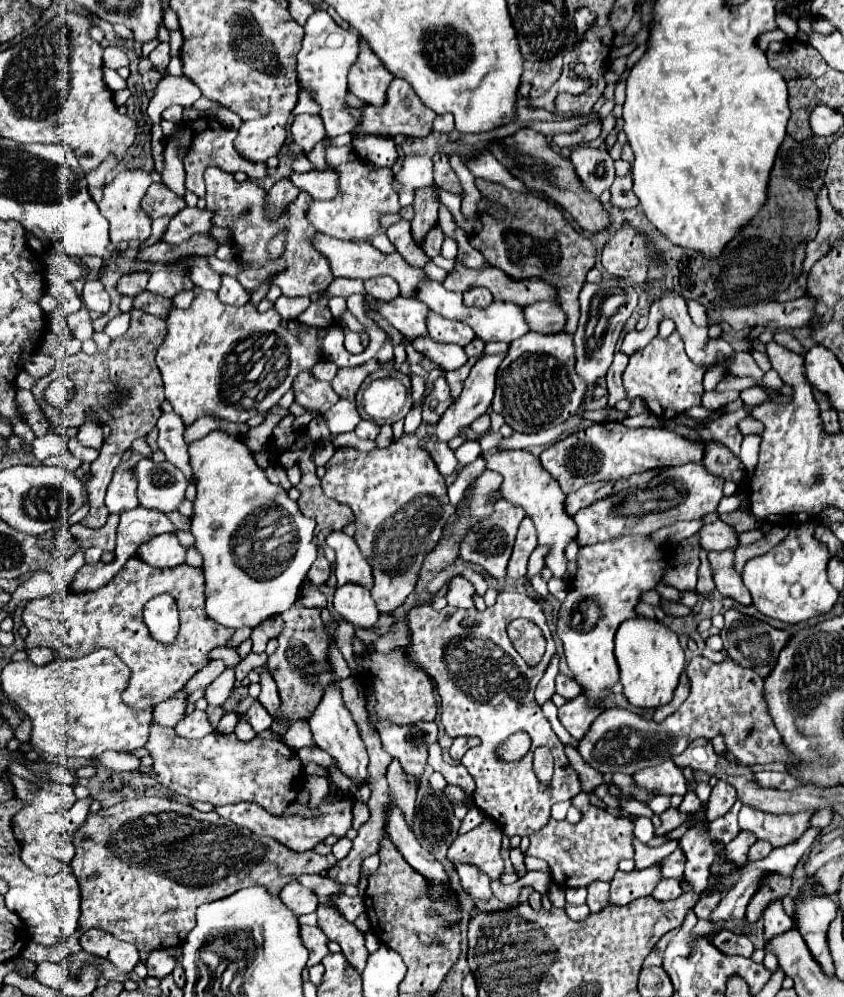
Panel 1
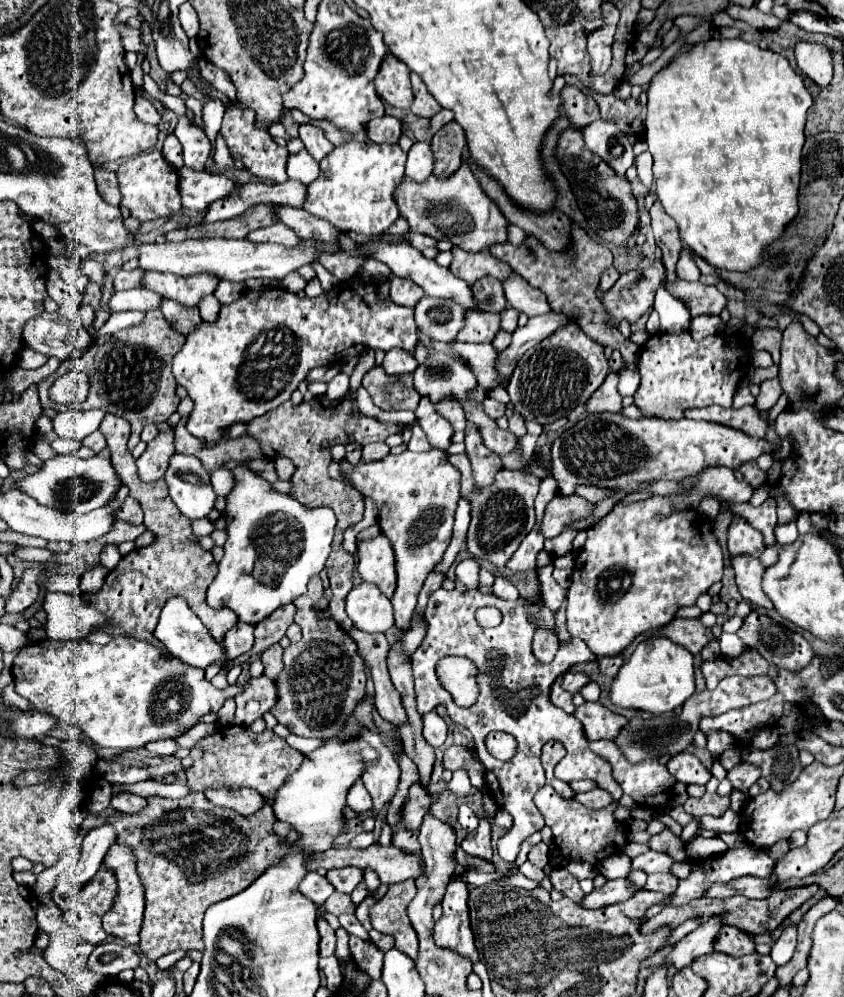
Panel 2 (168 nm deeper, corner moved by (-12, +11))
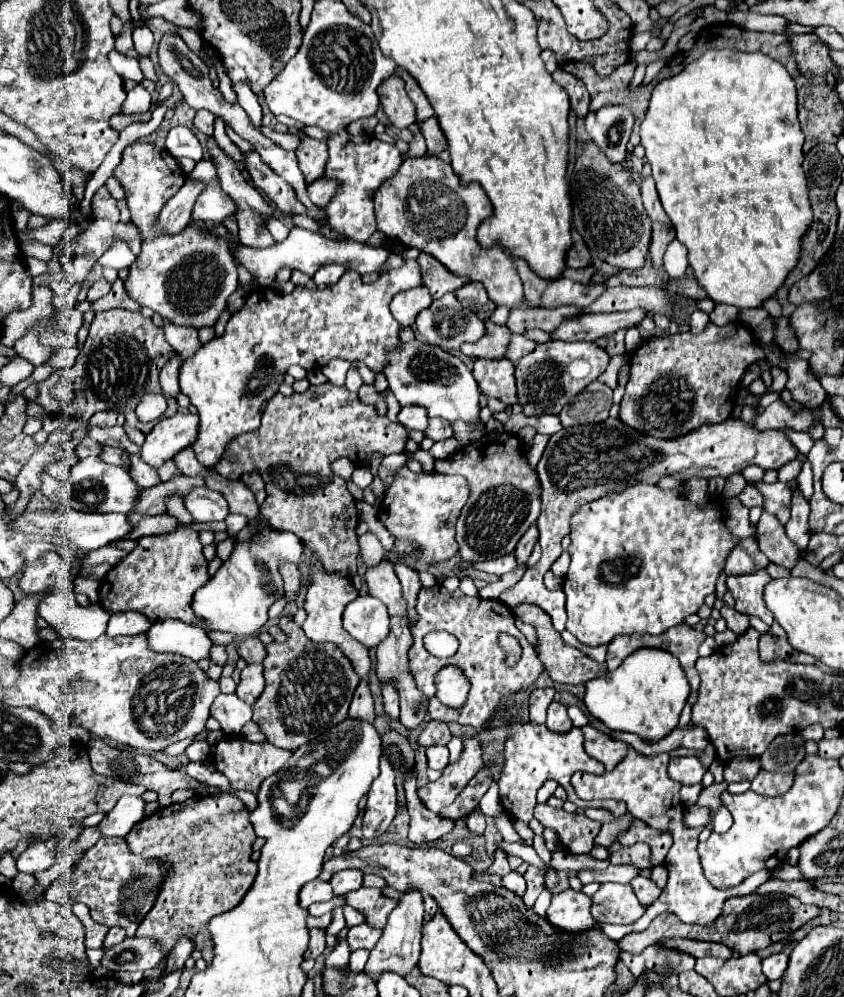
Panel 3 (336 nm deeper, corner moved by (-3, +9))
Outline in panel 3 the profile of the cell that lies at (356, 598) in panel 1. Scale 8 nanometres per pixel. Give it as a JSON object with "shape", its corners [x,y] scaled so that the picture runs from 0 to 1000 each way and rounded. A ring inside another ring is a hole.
{"shape":[[[424,598],[408,612],[408,630],[434,650],[445,650],[462,636],[462,618],[445,600]]]}

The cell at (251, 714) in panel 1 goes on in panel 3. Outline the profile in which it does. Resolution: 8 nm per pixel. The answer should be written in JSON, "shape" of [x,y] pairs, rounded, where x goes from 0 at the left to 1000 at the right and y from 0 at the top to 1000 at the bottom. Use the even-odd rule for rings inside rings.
{"shape":[[[294,666],[287,672],[287,680],[284,680],[280,698],[284,702],[289,702],[291,706],[301,706],[303,700],[310,696],[310,692],[313,692],[313,678],[310,678],[310,674],[313,674],[310,666]]]}

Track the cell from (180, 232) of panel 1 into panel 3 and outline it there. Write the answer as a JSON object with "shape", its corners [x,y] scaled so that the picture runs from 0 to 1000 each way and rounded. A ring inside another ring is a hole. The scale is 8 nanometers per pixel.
{"shape":[[[379,179],[377,183],[372,183],[372,187],[365,187],[365,197],[374,207],[384,209],[398,197],[398,191],[400,191],[400,183],[398,181]]]}

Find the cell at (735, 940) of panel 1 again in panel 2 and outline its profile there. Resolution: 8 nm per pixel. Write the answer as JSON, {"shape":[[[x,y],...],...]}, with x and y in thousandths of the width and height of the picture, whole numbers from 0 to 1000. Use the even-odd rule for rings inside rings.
{"shape":[[[859,929],[857,935],[852,935],[852,943],[847,943],[850,955],[861,955],[866,959],[883,959],[895,955],[895,943],[887,935],[880,935],[871,929]]]}

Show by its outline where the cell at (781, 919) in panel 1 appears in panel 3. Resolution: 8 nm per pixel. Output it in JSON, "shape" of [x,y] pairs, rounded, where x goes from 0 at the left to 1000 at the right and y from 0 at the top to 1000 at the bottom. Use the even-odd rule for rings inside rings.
{"shape":[[[929,955],[910,959],[908,963],[903,963],[903,975],[905,975],[905,979],[910,979],[910,983],[927,981],[931,969],[934,969],[934,959]]]}

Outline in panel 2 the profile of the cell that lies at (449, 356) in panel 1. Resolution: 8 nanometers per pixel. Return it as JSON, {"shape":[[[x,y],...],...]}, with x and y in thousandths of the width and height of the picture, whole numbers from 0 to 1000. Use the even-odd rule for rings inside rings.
{"shape":[[[532,343],[534,351],[541,353],[551,365],[560,371],[565,383],[575,391],[584,391],[591,385],[598,385],[591,381],[586,373],[586,355],[589,351],[582,345],[563,345],[563,343]]]}

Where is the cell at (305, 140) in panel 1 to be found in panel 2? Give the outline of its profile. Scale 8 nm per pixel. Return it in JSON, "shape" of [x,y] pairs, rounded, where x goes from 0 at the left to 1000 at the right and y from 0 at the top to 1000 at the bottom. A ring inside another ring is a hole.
{"shape":[[[368,122],[357,124],[357,128],[354,128],[354,138],[357,138],[357,142],[361,144],[364,152],[366,152],[376,162],[380,162],[383,156],[387,156],[387,154],[395,150],[395,144],[385,138],[383,130],[380,130],[378,126],[368,124]]]}

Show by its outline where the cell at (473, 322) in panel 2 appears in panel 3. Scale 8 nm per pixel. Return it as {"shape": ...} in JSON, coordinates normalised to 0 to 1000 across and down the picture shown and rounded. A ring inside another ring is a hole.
{"shape":[[[576,321],[576,339],[566,341],[564,345],[552,345],[545,351],[557,359],[578,359],[592,361],[600,359],[600,349],[604,345],[604,331],[600,327],[590,327]]]}

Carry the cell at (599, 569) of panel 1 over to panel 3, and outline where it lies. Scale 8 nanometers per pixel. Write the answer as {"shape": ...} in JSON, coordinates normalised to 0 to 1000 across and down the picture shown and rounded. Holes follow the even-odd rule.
{"shape":[[[751,485],[751,487],[744,487],[737,493],[727,493],[727,495],[720,495],[716,499],[709,499],[709,502],[699,504],[699,506],[687,508],[675,520],[675,540],[678,540],[678,544],[673,548],[673,554],[678,558],[678,564],[675,564],[675,572],[668,580],[671,612],[673,612],[671,632],[675,632],[687,644],[692,644],[697,648],[713,648],[713,646],[723,646],[725,640],[730,640],[735,636],[751,636],[751,634],[756,634],[756,636],[784,636],[791,630],[810,624],[813,618],[825,616],[827,610],[834,606],[834,600],[848,592],[848,582],[858,572],[860,560],[877,546],[877,540],[863,534],[855,514],[858,514],[858,510],[855,510],[855,502],[851,497],[844,497],[829,510],[827,506],[818,504],[810,495],[803,495],[801,491],[784,491],[775,485]]]}

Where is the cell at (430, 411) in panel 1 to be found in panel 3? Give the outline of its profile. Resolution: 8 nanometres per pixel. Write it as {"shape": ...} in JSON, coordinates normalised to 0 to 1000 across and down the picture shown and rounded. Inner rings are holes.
{"shape":[[[512,419],[512,421],[507,423],[507,429],[505,429],[502,435],[505,435],[507,439],[512,439],[514,443],[528,441],[528,439],[536,439],[536,427],[533,427],[533,423],[528,423],[528,421],[524,421],[524,419]]]}

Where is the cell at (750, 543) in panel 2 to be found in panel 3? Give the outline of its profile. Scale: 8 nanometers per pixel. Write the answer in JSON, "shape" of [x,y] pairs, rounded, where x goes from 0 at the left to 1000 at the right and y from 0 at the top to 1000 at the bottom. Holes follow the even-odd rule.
{"shape":[[[882,540],[860,564],[860,578],[882,578],[896,572],[903,572],[912,566],[912,562],[900,554],[896,540]]]}

